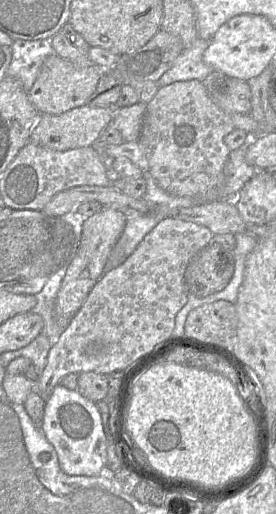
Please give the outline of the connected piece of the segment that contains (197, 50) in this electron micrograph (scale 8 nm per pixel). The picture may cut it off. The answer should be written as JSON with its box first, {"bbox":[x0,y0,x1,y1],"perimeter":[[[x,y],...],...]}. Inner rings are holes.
{"bbox":[156,38,214,87],"perimeter":[[[198,38],[179,55],[172,66],[156,81],[163,87],[178,81],[203,81],[214,70],[205,63],[204,53],[210,40]]]}

